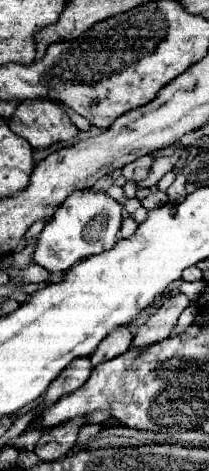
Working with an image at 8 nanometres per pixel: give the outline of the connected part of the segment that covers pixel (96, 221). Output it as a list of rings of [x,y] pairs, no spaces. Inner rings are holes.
[[[81,190],[73,192],[55,212],[55,216],[45,224],[37,238],[33,262],[49,272],[67,272],[79,260],[111,250],[119,240],[119,228],[123,220],[123,206],[115,202],[105,192]]]

